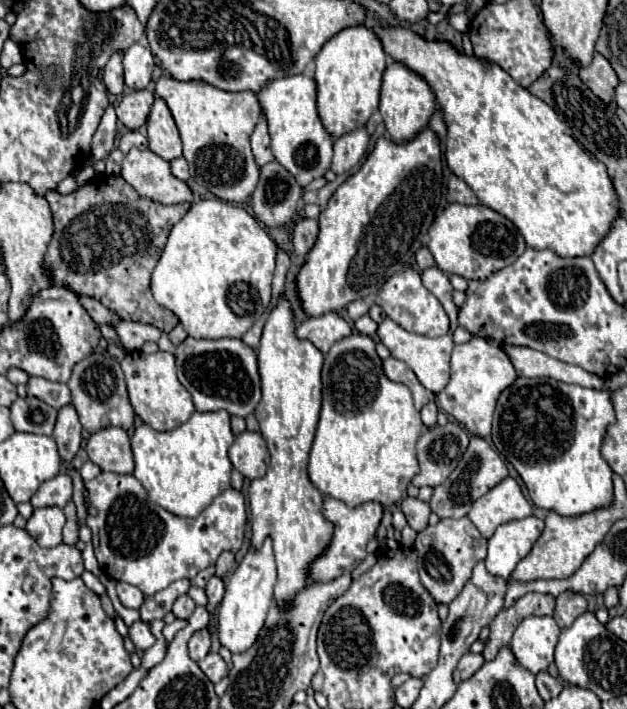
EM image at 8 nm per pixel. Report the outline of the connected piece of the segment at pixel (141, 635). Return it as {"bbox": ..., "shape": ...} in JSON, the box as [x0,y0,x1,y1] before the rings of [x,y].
{"bbox":[129,620,155,650],"shape":[[[143,620],[133,622],[129,626],[129,638],[133,640],[137,650],[147,650],[155,644],[155,636],[151,632],[151,626],[149,626],[149,622],[143,622]]]}

